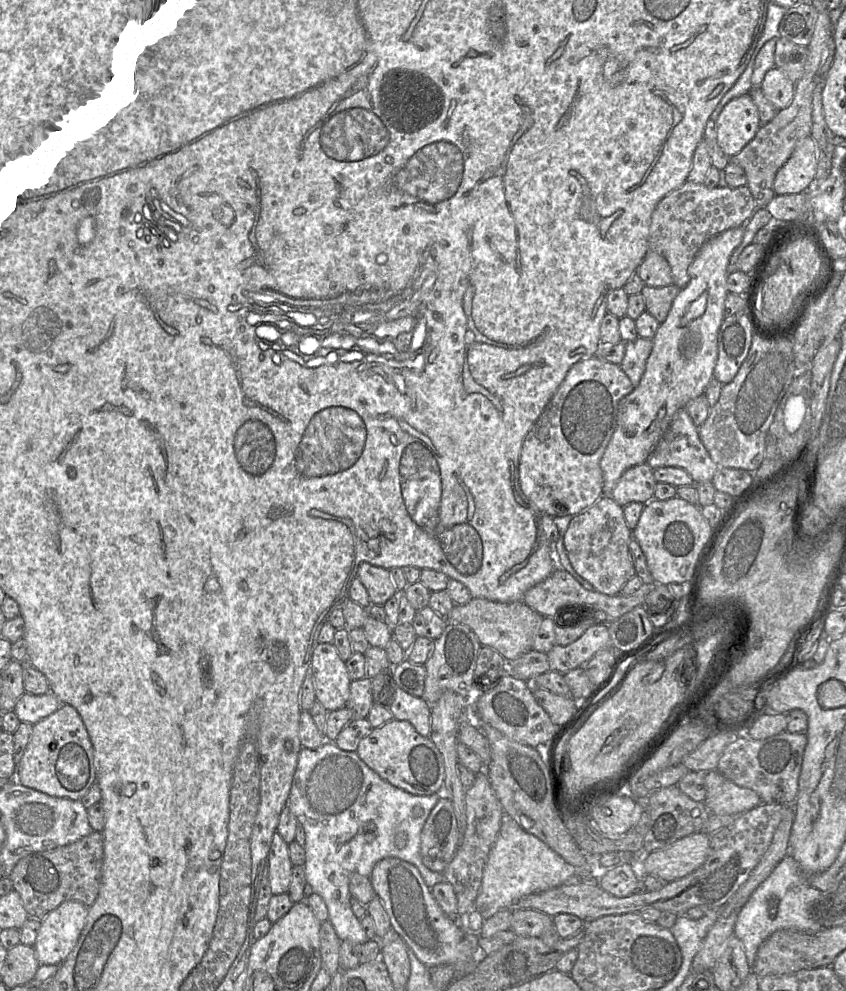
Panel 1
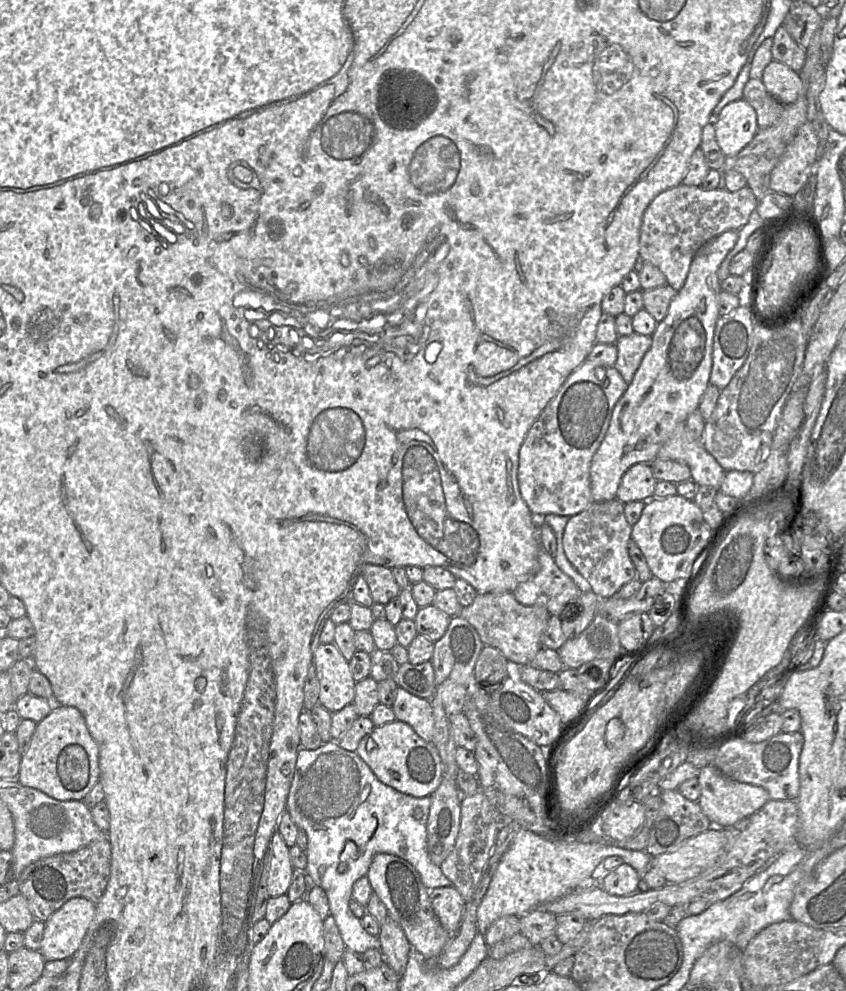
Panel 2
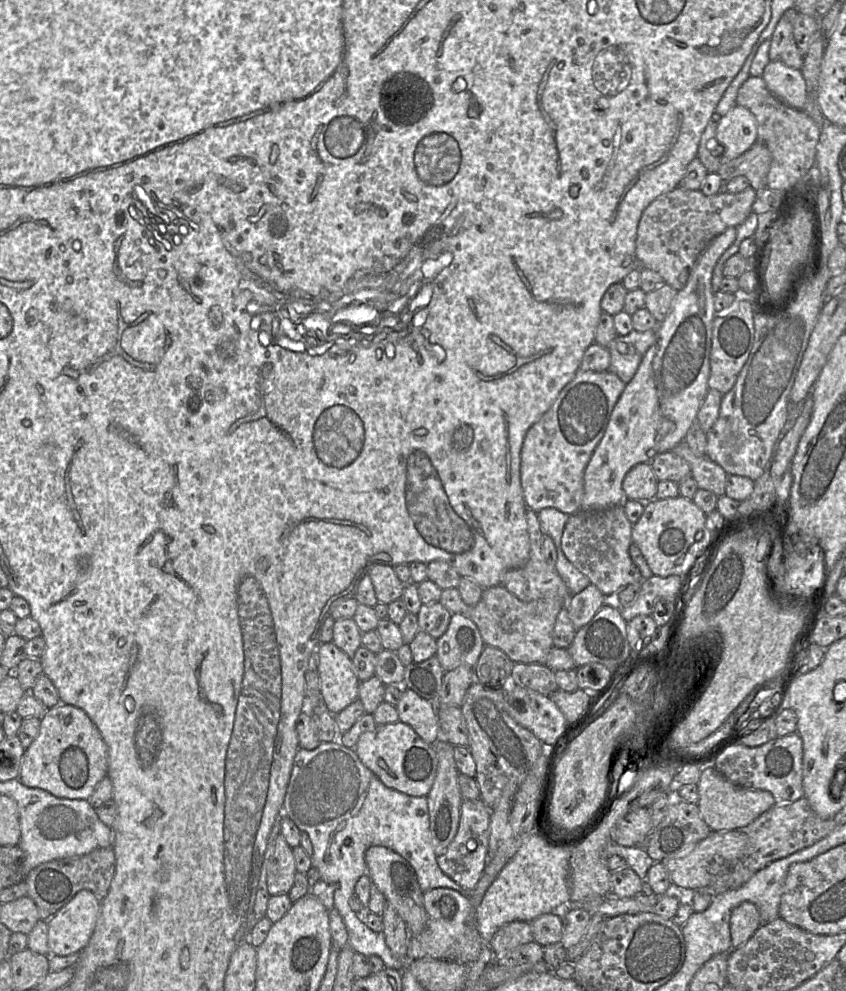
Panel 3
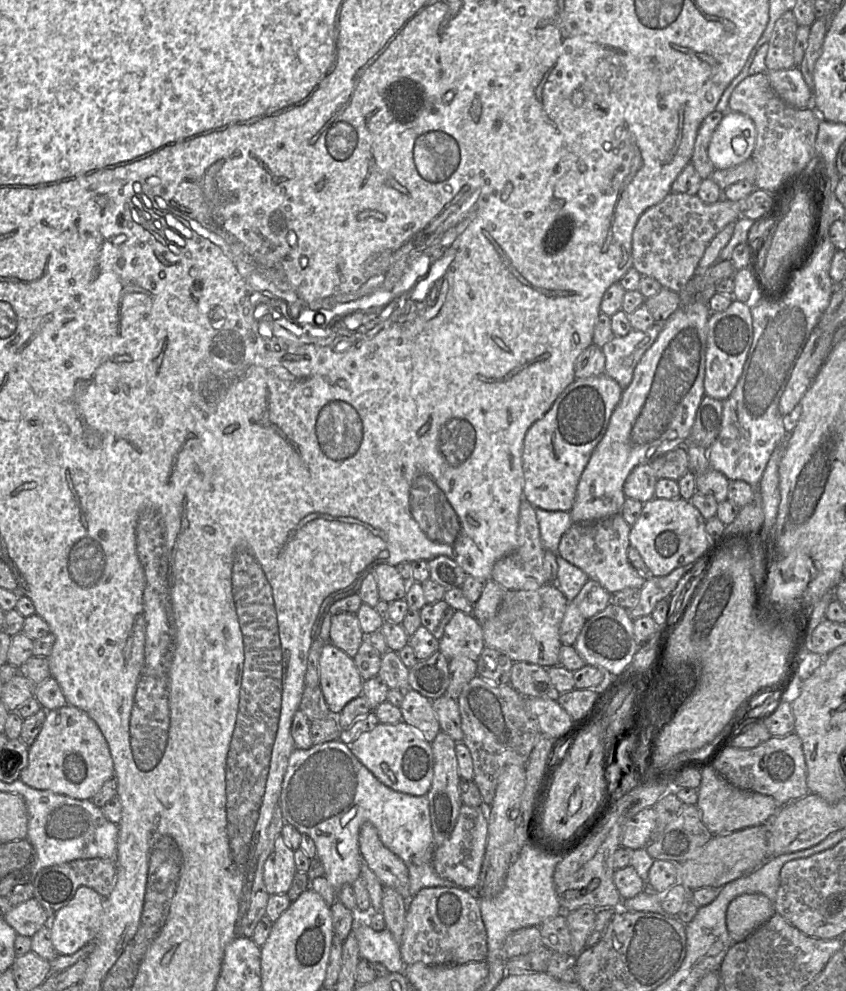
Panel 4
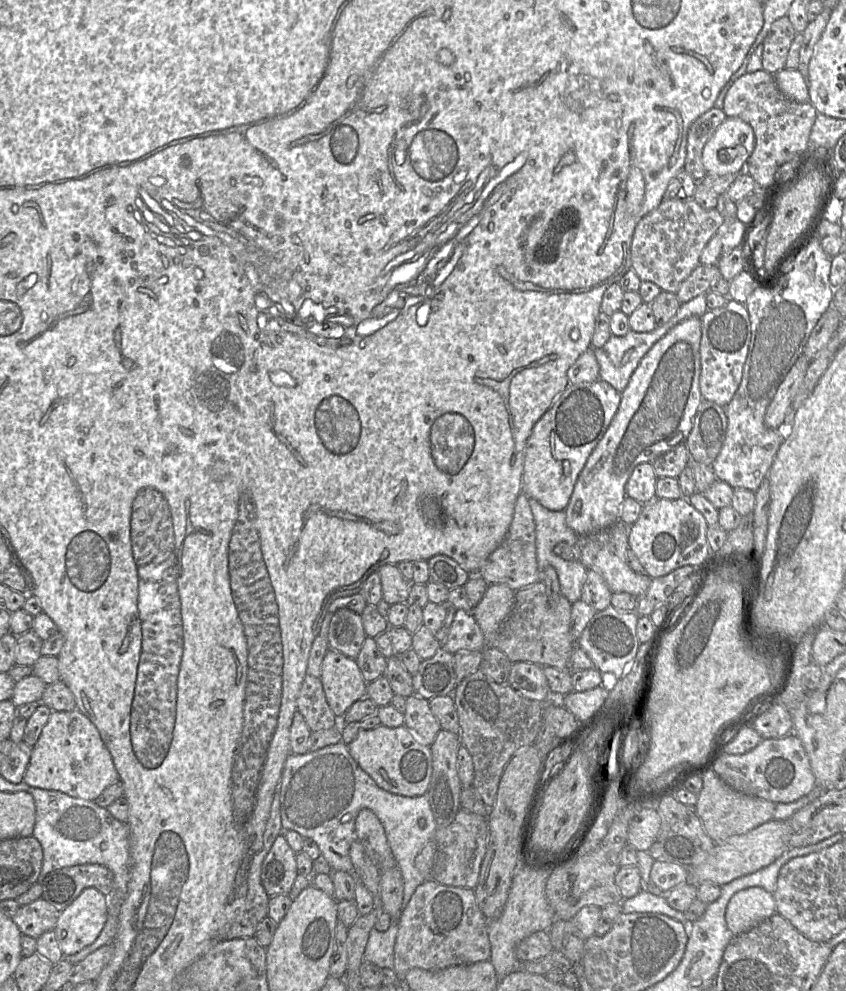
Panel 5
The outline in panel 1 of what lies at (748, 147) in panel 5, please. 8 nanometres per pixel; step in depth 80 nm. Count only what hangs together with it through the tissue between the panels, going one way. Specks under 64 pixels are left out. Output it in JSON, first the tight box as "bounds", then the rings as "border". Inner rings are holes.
{"bounds":[716,93,762,157],"border":[[[749,93],[730,100],[716,123],[718,144],[729,157],[739,153],[762,125],[758,108]]]}

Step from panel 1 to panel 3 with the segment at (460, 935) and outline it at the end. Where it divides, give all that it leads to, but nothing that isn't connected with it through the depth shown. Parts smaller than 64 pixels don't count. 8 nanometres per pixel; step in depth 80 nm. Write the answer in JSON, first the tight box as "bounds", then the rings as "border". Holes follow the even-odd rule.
{"bounds":[365,846,427,935],"border":[[[371,846],[365,852],[367,874],[373,884],[393,905],[406,923],[410,935],[421,934],[427,925],[427,912],[424,907],[424,892],[421,891],[415,870],[401,855],[384,846]]]}

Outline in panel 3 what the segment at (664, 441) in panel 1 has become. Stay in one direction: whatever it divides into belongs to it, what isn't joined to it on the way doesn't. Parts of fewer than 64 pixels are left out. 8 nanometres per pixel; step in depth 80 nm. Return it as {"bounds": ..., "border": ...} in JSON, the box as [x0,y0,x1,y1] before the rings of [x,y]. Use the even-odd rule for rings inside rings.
{"bounds":[671,441,727,497],"border":[[[685,441],[680,442],[671,451],[690,465],[691,475],[699,489],[709,490],[718,497],[725,495],[727,473],[720,465],[706,455],[695,455]]]}

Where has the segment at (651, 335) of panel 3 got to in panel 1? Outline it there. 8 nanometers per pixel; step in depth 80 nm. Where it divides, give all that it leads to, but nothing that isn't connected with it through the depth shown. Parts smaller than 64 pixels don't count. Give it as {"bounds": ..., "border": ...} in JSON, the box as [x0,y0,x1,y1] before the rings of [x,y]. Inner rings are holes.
{"bounds":[619,336,653,387],"border":[[[638,336],[635,340],[625,341],[625,343],[625,354],[619,366],[628,376],[632,385],[636,387],[645,371],[653,340]]]}

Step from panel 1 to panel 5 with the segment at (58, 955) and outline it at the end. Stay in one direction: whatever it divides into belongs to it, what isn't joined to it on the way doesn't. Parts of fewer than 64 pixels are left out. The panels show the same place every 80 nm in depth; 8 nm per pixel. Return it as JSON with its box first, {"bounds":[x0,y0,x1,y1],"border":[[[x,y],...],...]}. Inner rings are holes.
{"bounds":[54,887,108,956],"border":[[[93,887],[85,888],[80,895],[59,913],[54,931],[62,953],[70,956],[91,945],[104,928],[108,917],[108,897]]]}

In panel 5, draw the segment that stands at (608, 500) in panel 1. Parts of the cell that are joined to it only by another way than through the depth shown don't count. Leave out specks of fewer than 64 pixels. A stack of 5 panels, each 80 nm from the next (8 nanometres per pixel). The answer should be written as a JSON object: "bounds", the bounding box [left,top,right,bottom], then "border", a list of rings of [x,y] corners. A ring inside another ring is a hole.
{"bounds":[553,520,652,598],"border":[[[621,520],[598,532],[580,536],[574,545],[561,542],[553,551],[567,561],[580,561],[588,570],[599,573],[612,593],[627,592],[637,598],[644,595],[651,585],[652,578],[648,574],[638,574],[628,565],[626,551],[629,547],[629,528]]]}

